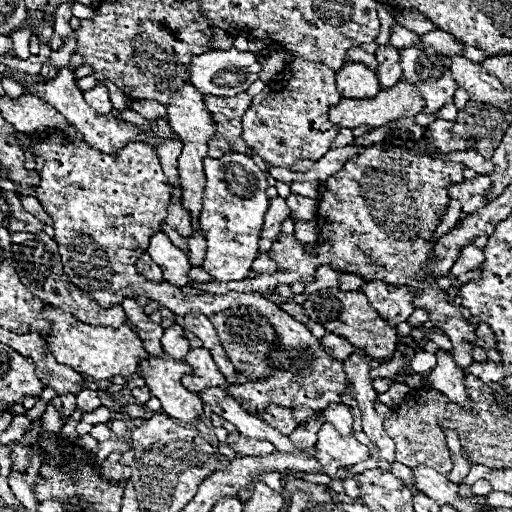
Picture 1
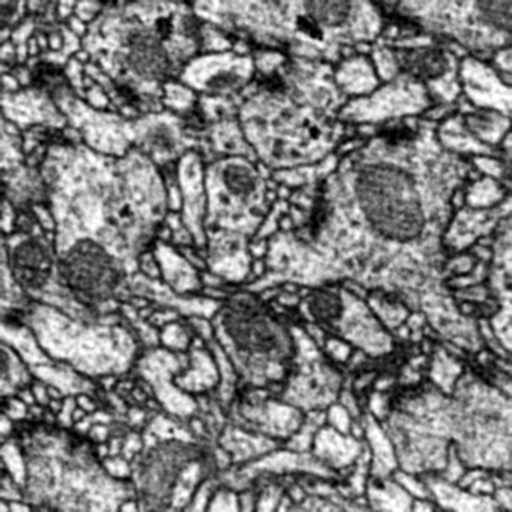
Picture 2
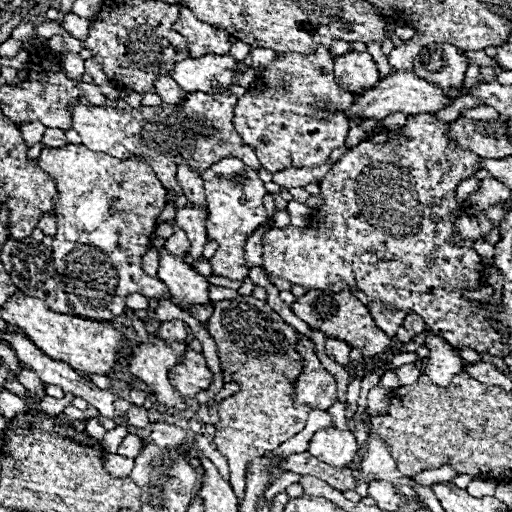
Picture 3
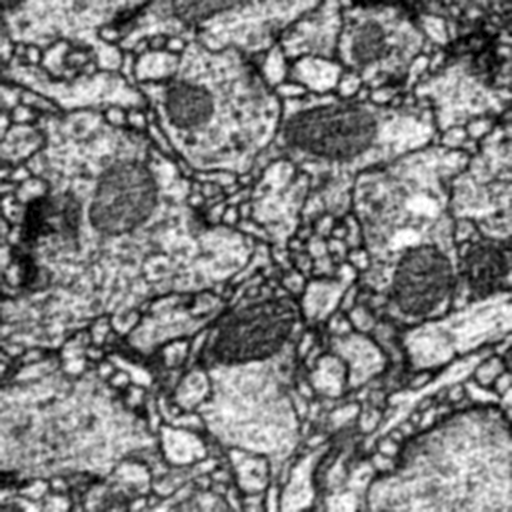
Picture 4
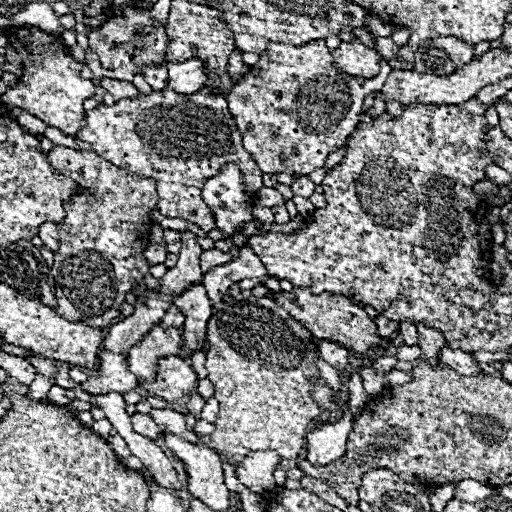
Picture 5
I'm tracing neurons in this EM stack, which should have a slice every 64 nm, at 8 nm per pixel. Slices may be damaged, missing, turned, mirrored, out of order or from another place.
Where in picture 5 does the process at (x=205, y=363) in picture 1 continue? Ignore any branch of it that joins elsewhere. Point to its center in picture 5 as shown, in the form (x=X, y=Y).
(x=174, y=378)

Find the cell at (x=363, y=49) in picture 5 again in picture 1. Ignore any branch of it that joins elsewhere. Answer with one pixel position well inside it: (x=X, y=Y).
(x=354, y=80)

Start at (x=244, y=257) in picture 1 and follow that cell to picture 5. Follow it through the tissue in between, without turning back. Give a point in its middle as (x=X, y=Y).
(x=224, y=194)

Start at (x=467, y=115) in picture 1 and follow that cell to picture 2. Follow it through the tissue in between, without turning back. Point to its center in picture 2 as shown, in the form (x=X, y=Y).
(x=492, y=128)

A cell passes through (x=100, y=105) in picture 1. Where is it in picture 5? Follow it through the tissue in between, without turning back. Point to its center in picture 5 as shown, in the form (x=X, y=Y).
(x=51, y=87)

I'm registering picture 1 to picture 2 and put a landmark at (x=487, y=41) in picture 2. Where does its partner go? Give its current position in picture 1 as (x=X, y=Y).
(x=487, y=41)

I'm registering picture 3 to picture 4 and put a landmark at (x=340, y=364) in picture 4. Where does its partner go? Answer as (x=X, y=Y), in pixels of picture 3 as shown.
(x=171, y=364)

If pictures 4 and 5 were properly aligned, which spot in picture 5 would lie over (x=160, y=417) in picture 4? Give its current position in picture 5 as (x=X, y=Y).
(x=351, y=417)

